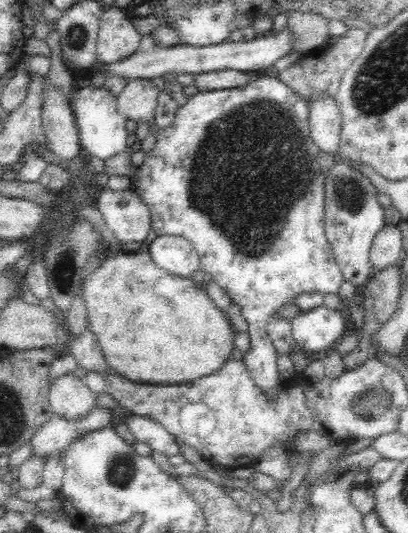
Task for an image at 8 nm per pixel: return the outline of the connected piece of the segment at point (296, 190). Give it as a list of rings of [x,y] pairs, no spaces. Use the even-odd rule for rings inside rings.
[[[262,73],[252,79],[244,87],[232,87],[230,89],[215,89],[201,91],[188,97],[186,104],[176,110],[174,121],[169,126],[156,128],[156,142],[152,150],[145,154],[144,161],[137,167],[135,185],[132,188],[147,205],[151,214],[152,230],[158,236],[174,235],[187,239],[198,252],[199,269],[204,270],[230,296],[231,303],[239,306],[241,314],[248,322],[248,334],[250,347],[244,353],[243,361],[254,383],[265,393],[267,399],[274,401],[278,397],[278,387],[281,383],[278,377],[277,349],[273,341],[268,337],[267,323],[277,314],[280,307],[294,304],[295,297],[299,293],[318,292],[336,294],[338,288],[344,283],[344,278],[338,264],[335,262],[331,245],[325,236],[324,223],[324,176],[318,162],[318,146],[310,137],[309,130],[309,105],[304,97],[296,94],[286,84],[276,77],[268,77]]]

